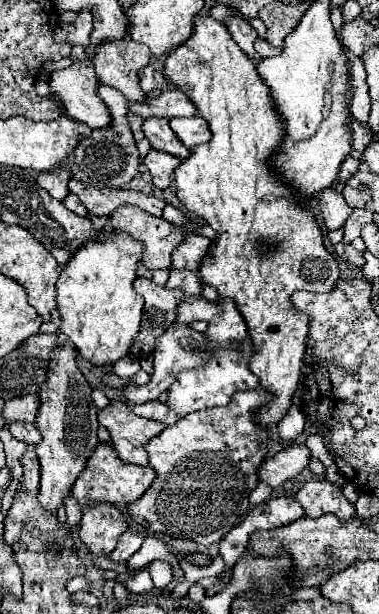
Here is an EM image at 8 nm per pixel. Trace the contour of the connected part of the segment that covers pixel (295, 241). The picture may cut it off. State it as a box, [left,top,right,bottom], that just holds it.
[162,17,338,429]

